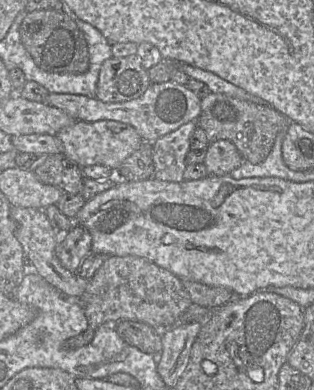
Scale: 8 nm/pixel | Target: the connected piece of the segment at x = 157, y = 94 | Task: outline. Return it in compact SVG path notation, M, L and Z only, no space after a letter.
M171 80L158 84L152 83L142 96L126 102L105 103L96 97L49 93L43 103L63 110L76 121L112 120L128 124L137 131L144 141L151 144L182 125L190 121L197 121L201 112L201 99L187 86Z

